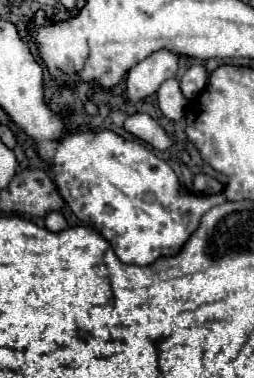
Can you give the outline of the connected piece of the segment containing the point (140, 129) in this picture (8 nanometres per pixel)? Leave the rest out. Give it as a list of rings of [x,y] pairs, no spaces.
[[[134,113],[124,121],[124,129],[128,133],[132,133],[134,137],[142,139],[144,143],[148,143],[154,149],[168,149],[172,145],[170,137],[164,133],[164,129],[146,113]]]

